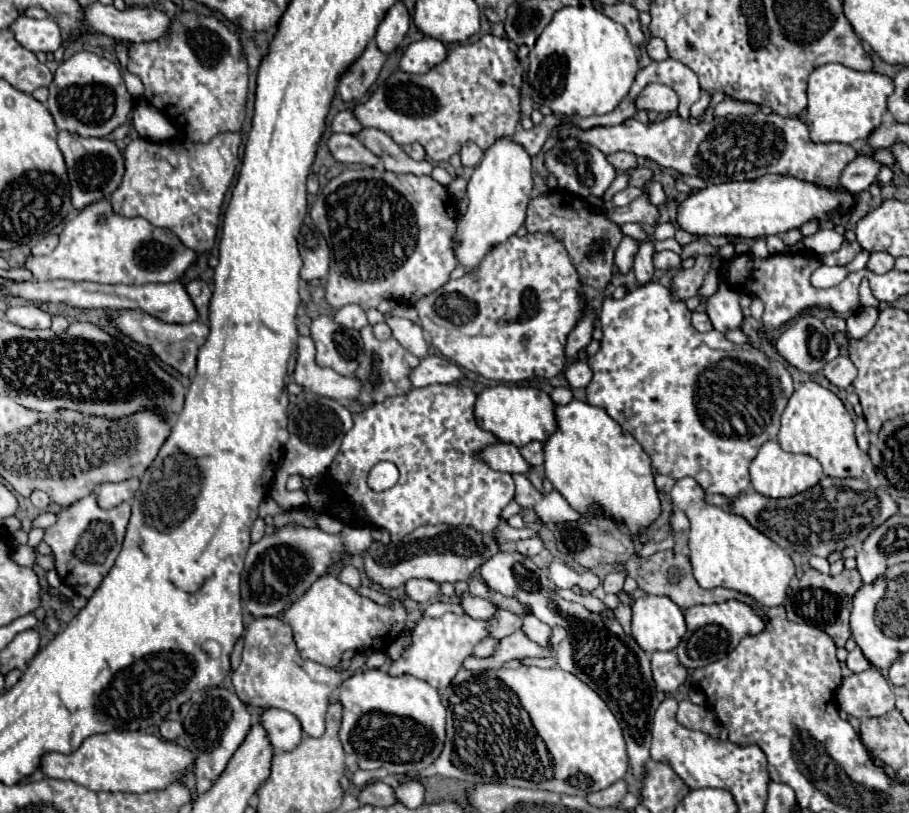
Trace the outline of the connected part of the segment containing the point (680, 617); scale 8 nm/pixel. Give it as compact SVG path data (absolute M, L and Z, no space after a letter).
M646 594L632 604L632 638L644 652L674 650L684 632L684 612L670 598Z

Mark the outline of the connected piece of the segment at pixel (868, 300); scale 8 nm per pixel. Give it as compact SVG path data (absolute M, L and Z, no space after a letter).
M863 279L859 287L860 304L863 307L874 307L880 311L880 302L873 296L869 283Z

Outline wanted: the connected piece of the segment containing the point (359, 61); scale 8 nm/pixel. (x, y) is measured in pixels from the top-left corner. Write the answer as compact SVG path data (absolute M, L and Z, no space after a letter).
M370 42L360 58L356 58L344 74L338 78L338 92L342 100L356 100L368 92L368 88L376 82L380 68L386 60L386 54Z

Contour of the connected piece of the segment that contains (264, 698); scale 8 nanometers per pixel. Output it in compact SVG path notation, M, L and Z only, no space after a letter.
M258 618L246 630L242 662L240 668L232 674L232 684L236 688L236 696L242 702L248 702L252 706L274 706L280 710L288 710L300 720L302 730L308 736L320 738L324 734L324 714L336 690L336 682L342 682L357 669L363 668L371 652L372 650L367 649L356 653L347 671L336 672L332 668L320 666L318 662L304 660L296 650L292 630L288 630L282 620Z

